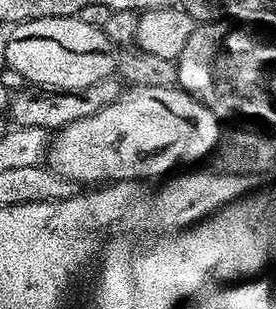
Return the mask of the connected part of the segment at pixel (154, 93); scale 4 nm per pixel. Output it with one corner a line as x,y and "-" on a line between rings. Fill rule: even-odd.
136,84
124,87
119,96
113,98
113,102
101,106
101,110
97,110
95,114
89,114
89,118
77,118
77,122
69,122
64,128
58,129
50,137
45,164
57,174
61,174
61,178
74,180
80,186
103,186
116,180
151,182
184,166
198,165
195,163
206,156
208,159
219,144
220,135
219,117
182,88

